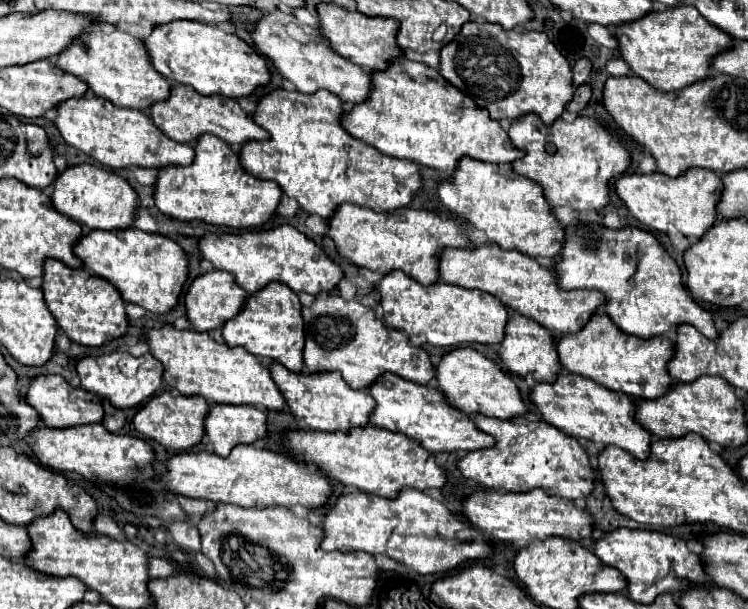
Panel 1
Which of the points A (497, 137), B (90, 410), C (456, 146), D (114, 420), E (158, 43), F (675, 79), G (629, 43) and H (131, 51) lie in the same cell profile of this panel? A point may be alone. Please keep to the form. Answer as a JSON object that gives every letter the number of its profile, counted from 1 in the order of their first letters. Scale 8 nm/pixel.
{"A":1,"B":2,"C":1,"D":3,"E":4,"F":5,"G":5,"H":6}

